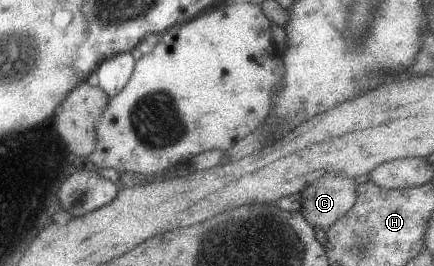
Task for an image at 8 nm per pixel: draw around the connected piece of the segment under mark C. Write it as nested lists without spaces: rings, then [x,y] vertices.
[[[331,173],[301,193],[301,212],[325,233],[355,205],[359,191],[353,177]]]

